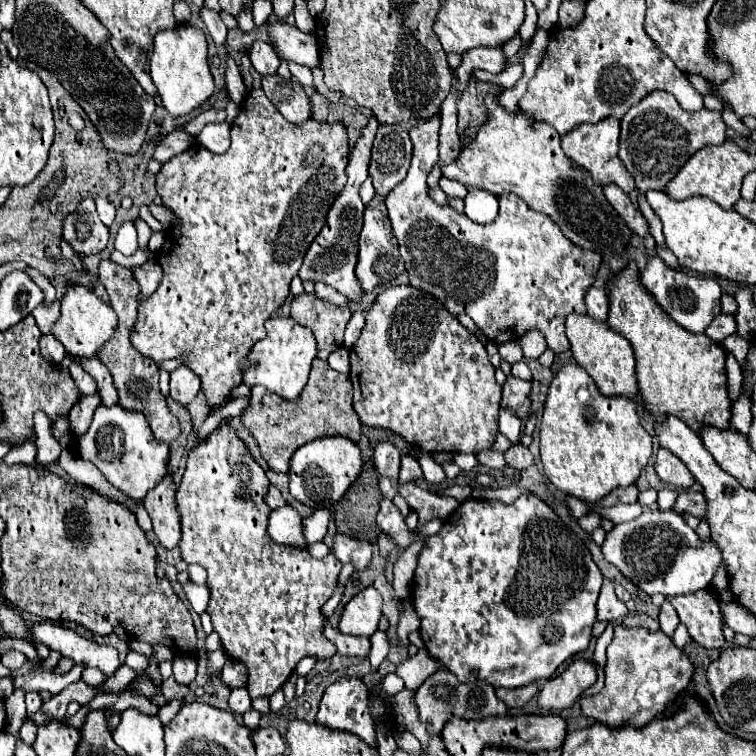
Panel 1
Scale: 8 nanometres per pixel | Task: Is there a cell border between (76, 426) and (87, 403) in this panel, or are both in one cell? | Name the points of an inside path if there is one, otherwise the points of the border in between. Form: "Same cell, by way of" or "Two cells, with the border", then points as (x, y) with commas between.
Same cell, by way of (79, 423)

